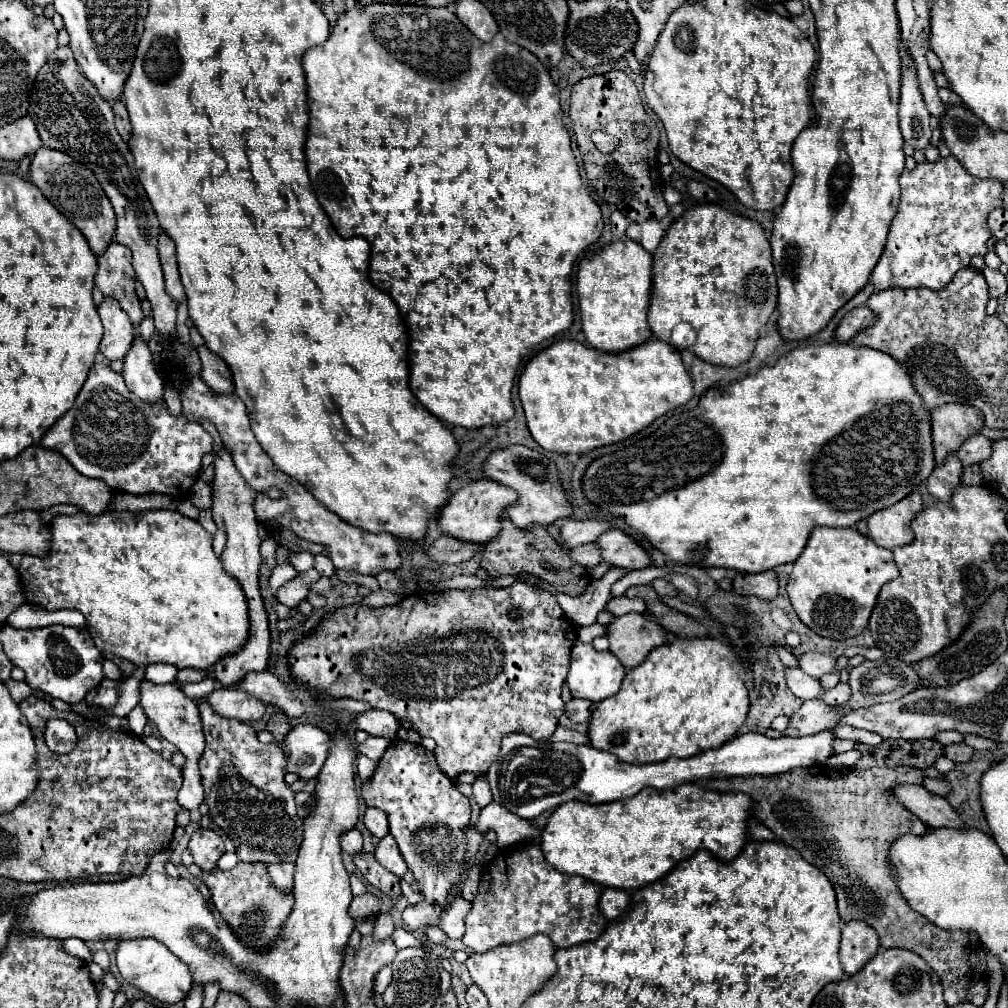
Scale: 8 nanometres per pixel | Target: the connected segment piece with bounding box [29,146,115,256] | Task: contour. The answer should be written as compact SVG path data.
M39 148L35 156L31 158L31 170L29 170L31 182L45 194L45 198L63 214L71 224L75 224L81 234L87 238L89 248L95 256L101 256L105 248L111 244L115 234L115 212L105 196L101 184L97 182L95 174L89 172L83 164L75 162L71 156L65 156L59 150L53 148Z

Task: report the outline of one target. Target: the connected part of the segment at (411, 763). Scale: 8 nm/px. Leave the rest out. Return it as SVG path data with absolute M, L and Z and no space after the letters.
M395 740L385 754L381 756L377 770L373 772L373 776L369 780L363 782L361 786L361 796L365 800L365 804L371 808L379 808L383 812L387 812L389 816L389 834L397 840L399 850L403 860L407 862L409 870L413 872L425 900L417 906L407 906L403 912L403 920L411 930L419 930L423 932L427 926L437 926L439 924L439 916L441 910L447 902L447 892L451 888L461 890L463 882L467 880L469 872L463 874L465 870L465 832L469 828L469 816L471 816L471 806L469 806L469 798L463 796L451 778L447 778L435 762L433 752L427 752L421 744L413 744L413 742L405 742L405 740Z

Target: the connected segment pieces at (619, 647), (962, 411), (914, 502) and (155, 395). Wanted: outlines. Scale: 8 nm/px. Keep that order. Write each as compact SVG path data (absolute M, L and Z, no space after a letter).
M637 612L615 618L609 624L607 638L611 642L609 650L625 668L639 666L653 648L667 644L665 630L655 620Z
M945 404L931 414L935 462L945 464L947 456L957 452L969 434L979 434L985 426L979 408L963 404Z
M913 492L907 498L903 498L901 502L871 514L867 518L871 540L877 546L887 548L887 550L911 544L915 538L913 530L911 530L911 520L921 510L923 510L921 494Z
M141 336L133 338L129 352L123 358L123 378L133 394L141 400L159 400L163 396L163 378L159 366L153 362L153 356Z

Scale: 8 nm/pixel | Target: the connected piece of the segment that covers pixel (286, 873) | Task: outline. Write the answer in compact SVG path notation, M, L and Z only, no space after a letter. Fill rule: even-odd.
M269 864L267 870L269 870L269 876L277 888L281 888L281 890L293 888L295 864Z

